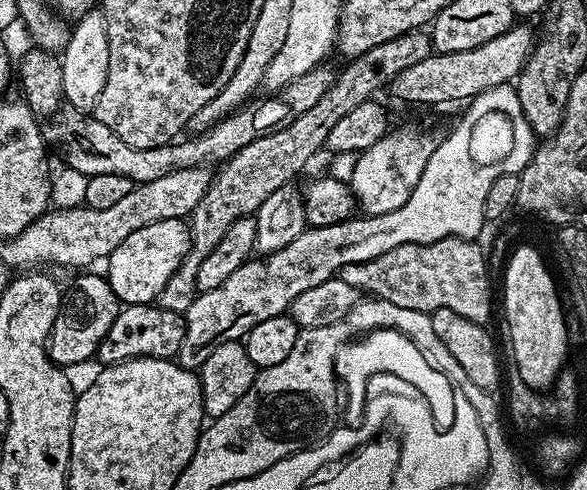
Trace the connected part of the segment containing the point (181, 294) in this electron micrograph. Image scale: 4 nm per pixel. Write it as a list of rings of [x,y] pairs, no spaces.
[[[422,29],[409,31],[392,41],[384,41],[384,45],[376,45],[376,49],[368,49],[368,53],[349,60],[345,64],[346,68],[335,74],[334,83],[328,89],[328,93],[324,93],[324,97],[320,97],[320,101],[316,101],[316,105],[312,105],[312,109],[308,109],[308,113],[300,113],[294,116],[289,123],[260,136],[256,141],[252,141],[252,145],[244,145],[244,149],[240,149],[231,159],[227,159],[225,163],[221,164],[219,171],[222,172],[219,175],[217,172],[211,178],[210,187],[204,193],[204,197],[200,197],[196,209],[188,217],[190,251],[187,252],[178,271],[168,281],[168,285],[164,285],[164,289],[158,294],[157,306],[184,313],[188,309],[188,305],[192,305],[194,298],[200,294],[196,285],[196,273],[200,269],[200,261],[204,261],[204,257],[208,257],[208,253],[212,253],[212,249],[216,249],[216,245],[220,243],[220,237],[224,237],[224,233],[230,228],[232,221],[238,221],[240,217],[257,213],[260,205],[264,205],[264,201],[268,201],[268,197],[272,197],[272,193],[276,193],[276,189],[287,186],[291,181],[294,181],[290,179],[296,178],[305,169],[306,162],[318,150],[323,150],[326,147],[328,133],[332,129],[332,125],[336,125],[336,121],[340,121],[340,117],[352,113],[352,109],[356,109],[356,105],[373,100],[377,96],[374,94],[381,87],[383,90],[388,81],[396,77],[401,70],[414,65],[416,61],[428,58],[430,54],[432,54],[431,36]]]

